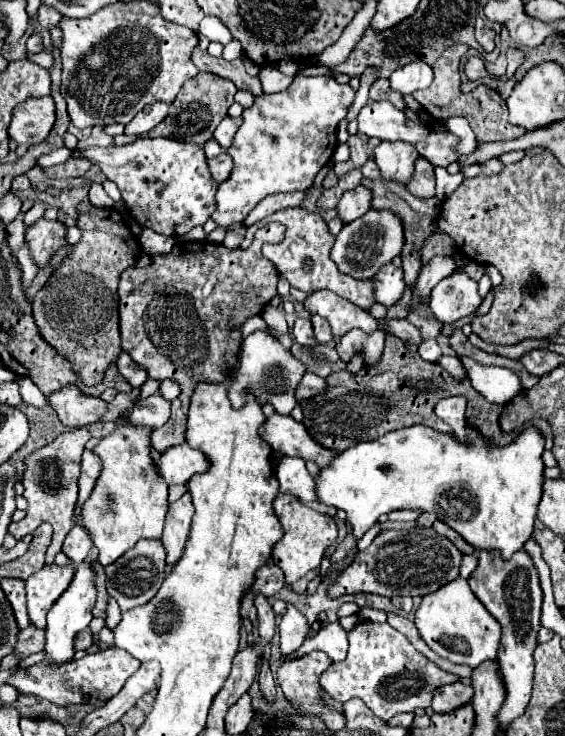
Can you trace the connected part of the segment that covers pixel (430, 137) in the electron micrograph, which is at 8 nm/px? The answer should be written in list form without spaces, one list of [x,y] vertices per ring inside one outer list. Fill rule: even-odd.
[[[369,102],[369,104],[365,104],[357,116],[357,122],[359,122],[359,132],[365,136],[375,136],[379,140],[403,140],[403,142],[413,144],[417,148],[417,152],[421,156],[425,156],[433,166],[449,166],[459,158],[453,152],[453,146],[457,144],[457,138],[453,134],[449,134],[449,132],[437,134],[437,132],[433,132],[433,128],[421,126],[421,124],[409,120],[405,116],[405,112],[395,108],[391,102]]]

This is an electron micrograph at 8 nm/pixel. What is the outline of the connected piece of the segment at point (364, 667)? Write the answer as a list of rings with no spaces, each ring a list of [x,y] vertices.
[[[363,620],[349,634],[349,652],[343,662],[333,662],[321,674],[321,688],[337,702],[345,704],[351,698],[361,698],[371,712],[389,720],[401,712],[415,712],[417,708],[429,708],[431,696],[437,686],[453,684],[459,676],[443,672],[423,654],[419,654],[405,634],[393,626]]]

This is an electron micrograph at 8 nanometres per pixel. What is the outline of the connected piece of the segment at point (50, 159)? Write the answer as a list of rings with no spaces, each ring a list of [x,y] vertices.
[[[66,147],[55,149],[49,154],[45,154],[38,159],[37,164],[43,168],[49,168],[54,165],[66,162],[72,154],[73,150]]]

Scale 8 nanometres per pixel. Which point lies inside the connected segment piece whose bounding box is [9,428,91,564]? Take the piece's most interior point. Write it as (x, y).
(51, 474)

